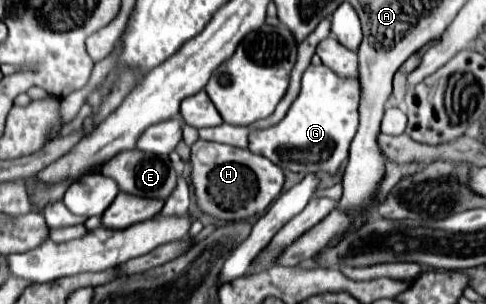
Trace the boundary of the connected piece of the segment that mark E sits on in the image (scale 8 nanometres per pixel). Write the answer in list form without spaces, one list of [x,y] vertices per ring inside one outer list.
[[[127,150],[127,152],[119,152],[117,156],[113,156],[103,168],[101,174],[107,178],[113,178],[119,186],[121,192],[125,194],[133,194],[139,198],[153,198],[153,200],[167,200],[169,194],[175,190],[177,186],[177,172],[171,166],[169,156],[155,156],[155,154],[147,154],[147,152],[139,152],[139,150]]]

